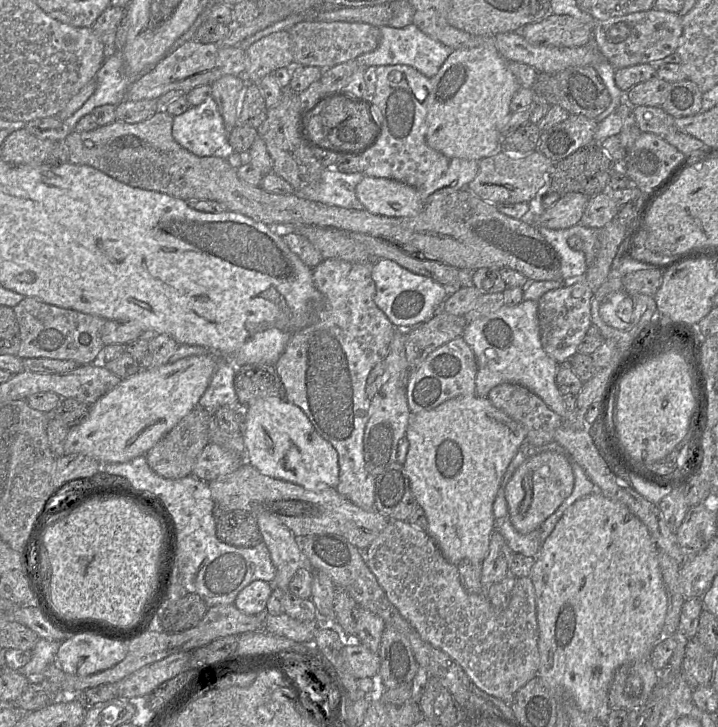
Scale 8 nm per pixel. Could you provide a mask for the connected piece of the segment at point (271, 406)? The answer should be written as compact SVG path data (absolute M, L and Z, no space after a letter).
M281 397L256 399L243 409L242 420L245 462L262 474L298 484L307 490L337 487L338 452L318 434L301 408Z

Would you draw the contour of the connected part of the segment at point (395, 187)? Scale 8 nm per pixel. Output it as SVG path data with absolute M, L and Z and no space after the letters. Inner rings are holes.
M364 176L356 186L356 196L366 211L387 217L416 216L425 207L418 189L388 178Z

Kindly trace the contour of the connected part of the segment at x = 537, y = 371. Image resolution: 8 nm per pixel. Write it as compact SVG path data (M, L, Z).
M523 300L520 304L513 307L503 305L498 311L468 324L461 337L470 346L477 361L477 396L488 398L489 392L499 384L519 384L539 396L550 409L563 419L568 419L568 412L564 404L564 396L560 393L556 385L558 363L545 352L541 343L538 302Z

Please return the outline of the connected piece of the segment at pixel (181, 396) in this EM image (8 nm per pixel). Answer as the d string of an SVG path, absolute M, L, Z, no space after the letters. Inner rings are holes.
M217 353L193 355L162 366L141 369L115 386L90 405L87 416L70 428L64 441L64 455L80 453L96 458L100 463L123 463L145 456L177 423L193 410L207 389L217 367Z

